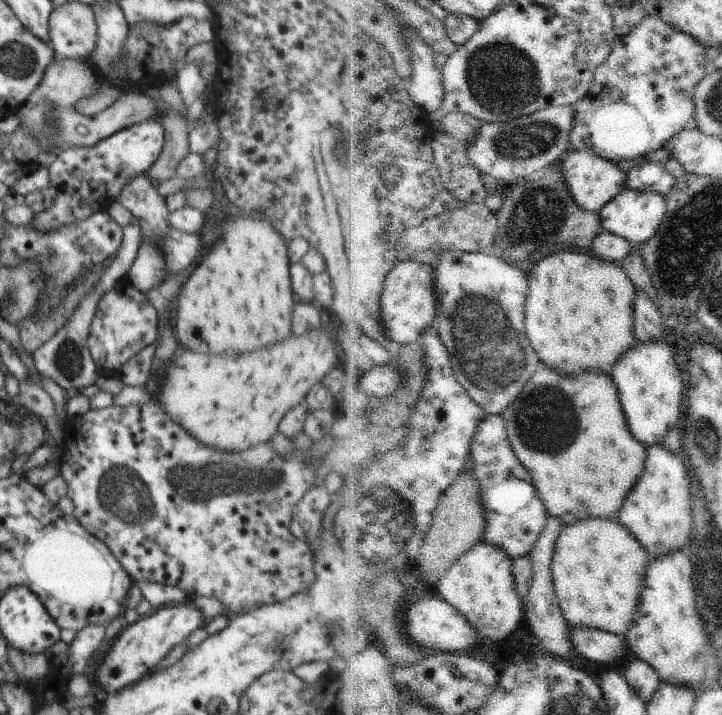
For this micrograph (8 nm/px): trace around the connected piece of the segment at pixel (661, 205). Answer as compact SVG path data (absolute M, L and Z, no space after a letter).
M624 190L610 205L602 210L601 216L604 220L604 230L614 232L618 236L628 238L634 245L644 245L660 232L660 226L668 214L668 197L658 192Z

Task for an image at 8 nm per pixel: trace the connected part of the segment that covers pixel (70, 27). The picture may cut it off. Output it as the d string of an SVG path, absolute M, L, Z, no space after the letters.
M73 1L56 7L49 19L49 39L57 58L88 59L98 39L92 6Z

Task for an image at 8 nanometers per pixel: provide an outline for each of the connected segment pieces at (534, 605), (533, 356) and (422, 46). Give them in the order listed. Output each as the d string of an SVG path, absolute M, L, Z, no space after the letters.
M551 516L549 526L546 526L545 533L542 534L541 541L538 542L537 549L531 555L534 562L534 570L537 571L537 577L534 580L533 590L530 596L526 599L527 620L531 624L535 634L540 638L543 647L557 656L562 656L566 660L572 660L577 665L586 660L574 640L572 640L572 627L566 619L565 612L558 597L558 592L555 586L554 572L552 571L552 564L556 554L558 540L564 532L564 520L560 516Z
M444 251L436 267L438 317L433 323L452 354L462 385L489 415L504 415L518 400L542 362L526 328L528 274L485 252Z
M407 24L406 40L412 42L413 76L407 84L414 101L430 113L445 104L448 90L444 86L444 69L438 68L438 53L422 38L421 32Z

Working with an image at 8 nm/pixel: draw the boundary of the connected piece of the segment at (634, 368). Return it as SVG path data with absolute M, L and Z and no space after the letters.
M663 339L638 342L636 348L626 354L616 366L615 382L621 391L622 407L625 408L634 435L648 447L663 444L666 436L680 424L682 404L687 400L684 376L676 362L670 344Z

